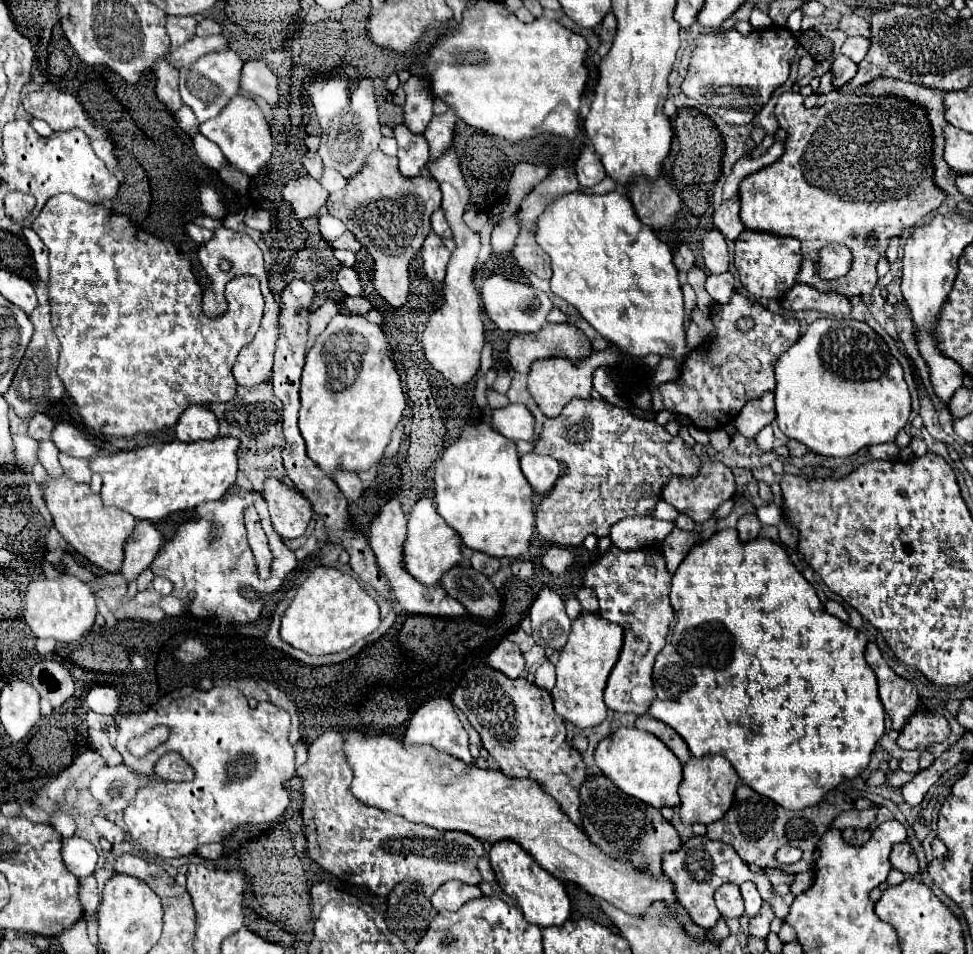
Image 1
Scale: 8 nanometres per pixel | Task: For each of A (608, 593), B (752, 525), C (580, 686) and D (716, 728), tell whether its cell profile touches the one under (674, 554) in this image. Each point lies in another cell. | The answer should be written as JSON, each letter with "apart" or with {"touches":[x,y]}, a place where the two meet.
{"A":{"touches":[664,562]},"B":"apart","C":"apart","D":{"touches":[683,559]}}

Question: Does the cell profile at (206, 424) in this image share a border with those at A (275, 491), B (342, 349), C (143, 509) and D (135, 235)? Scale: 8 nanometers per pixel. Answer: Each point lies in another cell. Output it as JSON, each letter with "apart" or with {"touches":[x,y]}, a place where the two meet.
{"A":"apart","B":"apart","C":{"touches":[197,440]},"D":{"touches":[187,407]}}

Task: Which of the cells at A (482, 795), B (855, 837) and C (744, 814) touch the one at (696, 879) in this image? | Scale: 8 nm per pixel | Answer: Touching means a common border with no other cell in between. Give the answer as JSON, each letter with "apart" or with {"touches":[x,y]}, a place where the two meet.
{"A":{"touches":[683,906]},"B":"apart","C":{"touches":[729,845]}}

